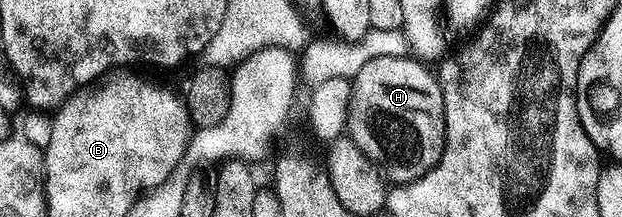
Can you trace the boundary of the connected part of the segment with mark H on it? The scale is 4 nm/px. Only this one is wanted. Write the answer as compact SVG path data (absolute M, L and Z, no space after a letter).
M382 57L381 59L370 61L363 65L359 74L353 78L353 104L350 107L349 120L350 139L356 147L363 150L368 160L375 162L380 170L395 183L415 181L421 175L428 173L441 159L443 148L445 147L445 131L447 130L447 124L445 123L445 107L443 106L443 92L439 86L439 78L432 70L430 73L430 71L426 69L428 68L426 64L420 63L418 60L415 60L416 62L411 60L412 59L408 59L407 57Z

